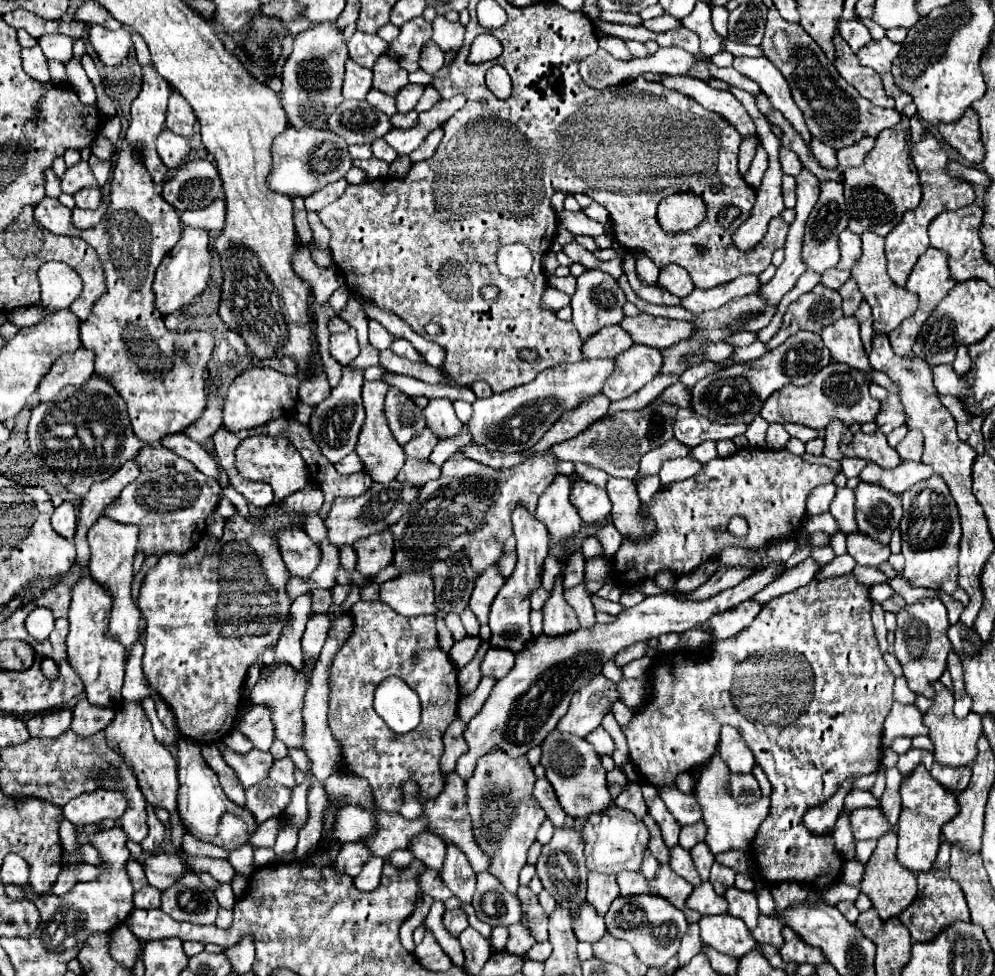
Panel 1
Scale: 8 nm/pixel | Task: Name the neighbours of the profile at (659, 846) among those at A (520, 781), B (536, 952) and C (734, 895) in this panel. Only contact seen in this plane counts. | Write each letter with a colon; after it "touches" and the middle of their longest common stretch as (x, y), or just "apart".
A: apart
B: apart
C: apart

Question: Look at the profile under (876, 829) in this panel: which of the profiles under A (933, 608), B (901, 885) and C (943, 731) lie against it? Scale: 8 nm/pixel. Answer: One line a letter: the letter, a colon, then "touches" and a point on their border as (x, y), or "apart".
A: apart
B: touches (885, 834)
C: apart

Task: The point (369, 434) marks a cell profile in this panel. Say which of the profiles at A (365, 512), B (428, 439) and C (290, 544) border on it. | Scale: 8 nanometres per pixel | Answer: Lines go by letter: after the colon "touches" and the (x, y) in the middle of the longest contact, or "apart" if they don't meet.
A: touches (380, 482)
B: touches (404, 451)
C: apart

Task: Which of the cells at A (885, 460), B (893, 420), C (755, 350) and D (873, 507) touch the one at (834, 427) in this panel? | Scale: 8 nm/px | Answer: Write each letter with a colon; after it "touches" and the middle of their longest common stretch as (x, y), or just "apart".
A: touches (845, 442)
B: apart
C: apart
D: apart

